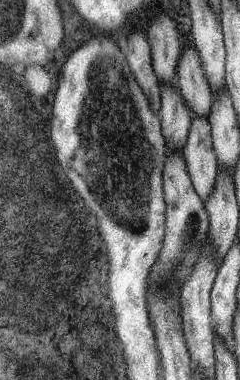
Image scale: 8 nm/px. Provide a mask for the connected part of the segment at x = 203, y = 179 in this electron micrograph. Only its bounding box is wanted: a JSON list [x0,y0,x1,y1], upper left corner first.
[183,116,220,200]

